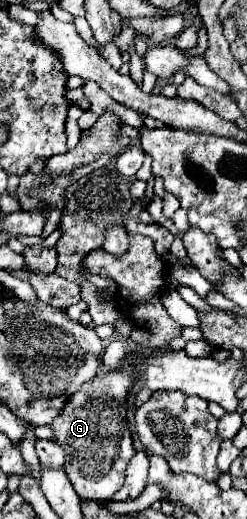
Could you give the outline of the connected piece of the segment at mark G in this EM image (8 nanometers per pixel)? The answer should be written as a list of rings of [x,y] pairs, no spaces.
[[[122,363],[114,371],[100,371],[96,379],[84,383],[80,391],[68,399],[66,407],[62,407],[60,415],[50,425],[54,433],[52,441],[59,443],[68,453],[64,471],[80,499],[110,501],[124,483],[126,465],[136,453],[126,421],[126,401],[136,379],[138,373],[132,363]]]

